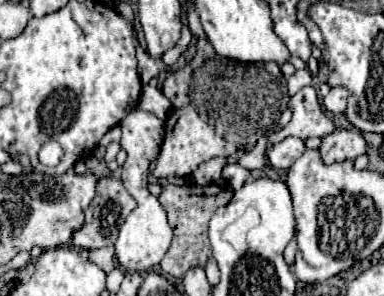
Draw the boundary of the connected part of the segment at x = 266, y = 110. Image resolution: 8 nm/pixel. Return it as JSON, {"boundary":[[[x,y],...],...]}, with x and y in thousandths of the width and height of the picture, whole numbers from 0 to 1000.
{"boundary":[[[518,128],[513,176],[492,216],[440,243],[424,270],[424,318],[451,351],[451,378],[430,412],[424,493],[398,574],[404,601],[482,601],[497,595],[513,561],[555,527],[602,527],[622,500],[659,500],[706,432],[727,419],[732,365],[747,365],[747,270],[737,264],[716,209],[695,216],[633,216],[591,203],[560,182],[539,128]]]}

